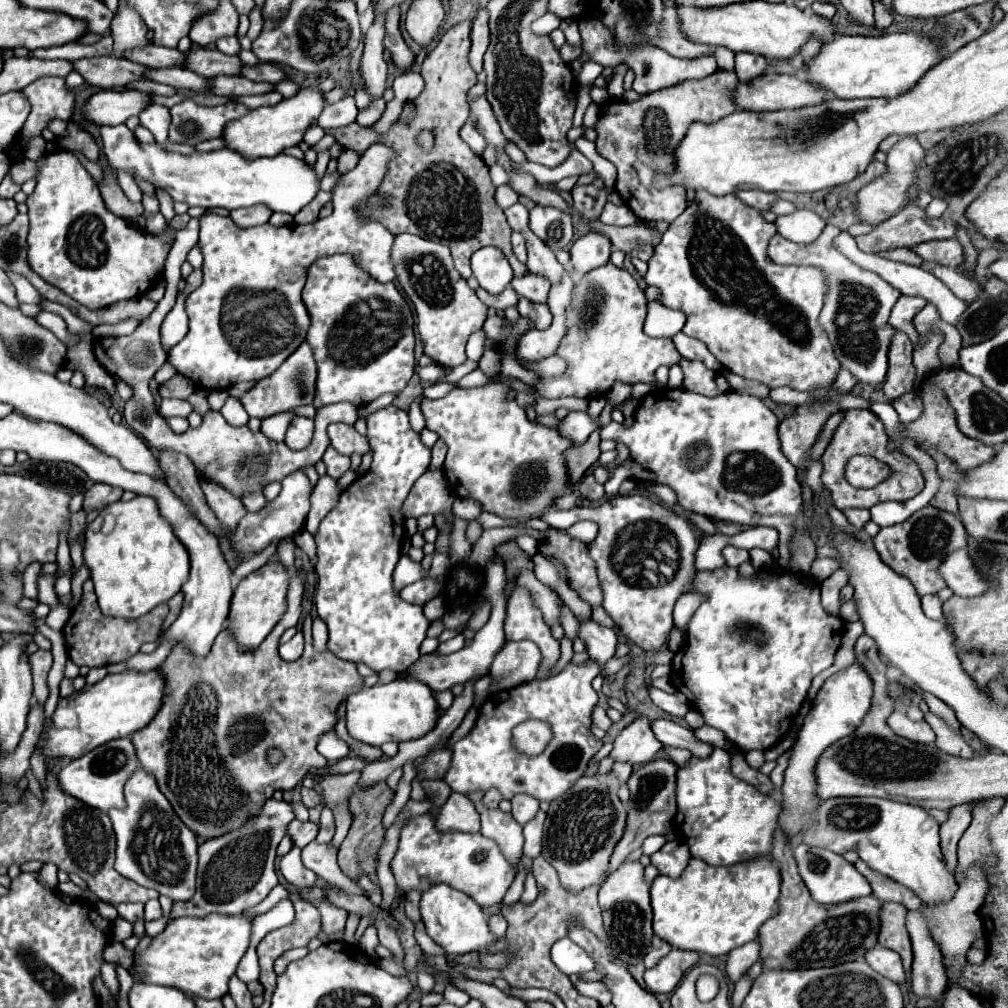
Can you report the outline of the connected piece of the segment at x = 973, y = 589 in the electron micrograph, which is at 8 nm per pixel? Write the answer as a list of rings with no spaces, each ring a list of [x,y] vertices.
[[[968,549],[950,553],[940,565],[940,573],[946,585],[960,597],[976,597],[988,591],[988,581],[974,567],[974,561],[968,555]]]

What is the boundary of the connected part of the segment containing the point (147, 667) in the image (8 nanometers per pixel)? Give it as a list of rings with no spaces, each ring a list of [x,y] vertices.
[[[162,639],[158,643],[158,649],[150,655],[144,655],[144,653],[136,653],[134,657],[130,657],[126,663],[128,663],[128,669],[136,669],[136,671],[152,671],[156,669],[158,665],[162,665],[166,661],[166,657],[170,655],[170,651],[174,649],[174,643],[176,641],[166,641]]]

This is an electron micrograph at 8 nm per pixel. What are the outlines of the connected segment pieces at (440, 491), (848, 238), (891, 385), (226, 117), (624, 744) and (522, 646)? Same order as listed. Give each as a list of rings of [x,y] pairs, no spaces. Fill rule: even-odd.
[[[426,471],[412,487],[408,499],[404,501],[404,517],[419,518],[425,514],[442,514],[452,511],[454,493],[446,483],[444,471]]]
[[[842,231],[842,233],[838,235],[836,247],[838,247],[846,257],[850,257],[854,263],[858,263],[860,267],[870,269],[870,271],[882,275],[882,279],[886,279],[886,283],[898,289],[901,294],[920,296],[926,299],[927,302],[935,305],[940,319],[942,319],[944,323],[956,325],[956,321],[960,319],[960,315],[962,315],[962,313],[960,313],[960,301],[962,301],[962,299],[958,299],[958,297],[956,297],[940,279],[936,279],[932,273],[928,273],[928,271],[924,271],[924,269],[920,269],[920,267],[914,267],[914,265],[906,265],[906,263],[898,263],[898,261],[888,261],[888,259],[882,259],[882,257],[878,257],[878,255],[864,253],[864,251],[860,251],[860,249],[856,247],[856,241],[854,241],[852,235],[846,233],[846,231]]]
[[[894,329],[894,339],[888,351],[888,375],[884,381],[884,395],[894,401],[904,393],[914,391],[916,371],[912,365],[912,343],[904,331]]]
[[[186,99],[174,107],[170,107],[172,123],[170,123],[170,141],[172,143],[188,143],[196,145],[200,141],[222,137],[224,127],[240,119],[248,113],[246,105],[226,103],[216,107],[202,107],[194,103],[194,99]]]
[[[638,717],[616,737],[610,757],[614,761],[622,761],[622,763],[640,767],[640,765],[652,761],[660,749],[662,749],[662,743],[652,735],[650,719]]]
[[[508,641],[504,649],[496,655],[490,675],[496,679],[498,687],[510,689],[532,681],[542,663],[542,653],[532,641]]]

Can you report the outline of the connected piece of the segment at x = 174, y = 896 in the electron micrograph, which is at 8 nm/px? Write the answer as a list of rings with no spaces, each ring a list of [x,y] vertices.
[[[138,769],[124,789],[126,807],[112,809],[110,819],[116,833],[116,871],[142,887],[152,887],[172,901],[188,901],[196,889],[198,841],[196,835],[172,813],[172,805],[160,793],[154,777]]]

